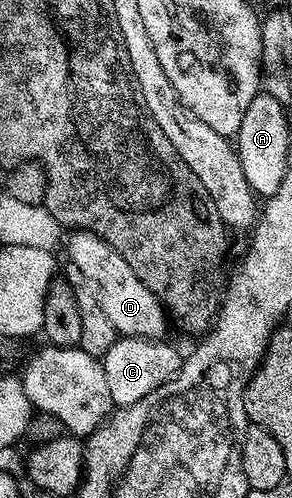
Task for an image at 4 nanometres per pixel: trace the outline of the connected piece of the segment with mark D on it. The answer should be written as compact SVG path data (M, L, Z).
M75 228L71 233L74 234L71 237L69 234L64 241L64 249L66 245L66 253L70 256L69 264L80 267L80 275L88 279L96 295L96 303L100 303L100 311L108 315L108 323L112 323L112 327L116 327L118 334L124 337L165 338L168 314L158 302L158 297L152 295L140 279L136 279L136 271L132 271L122 256L94 233L80 228Z

